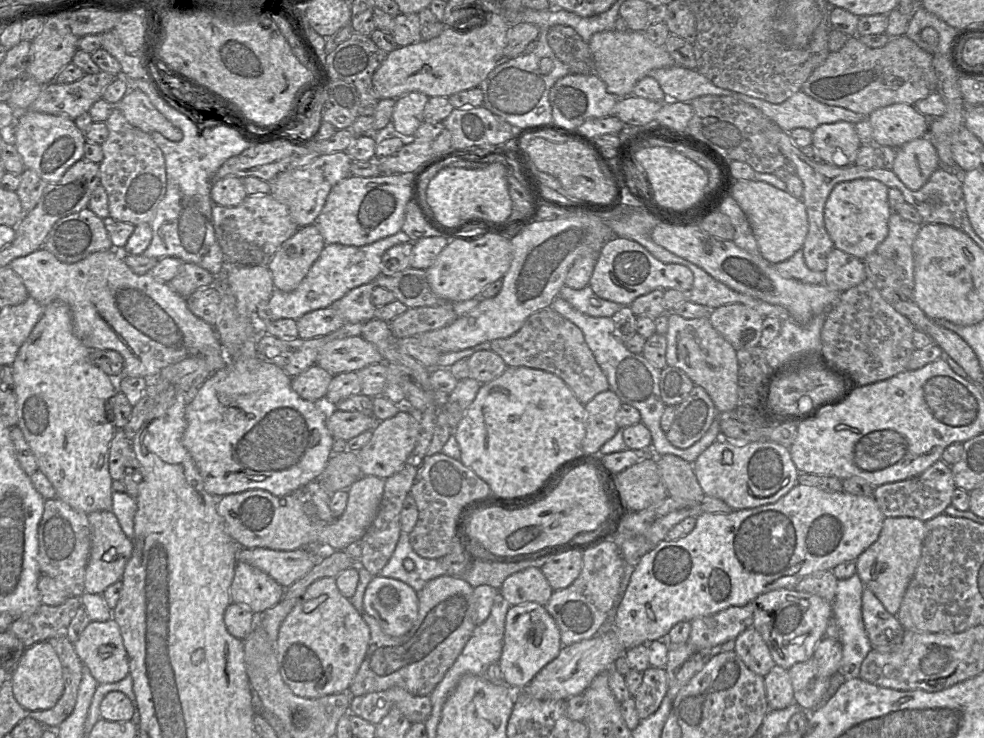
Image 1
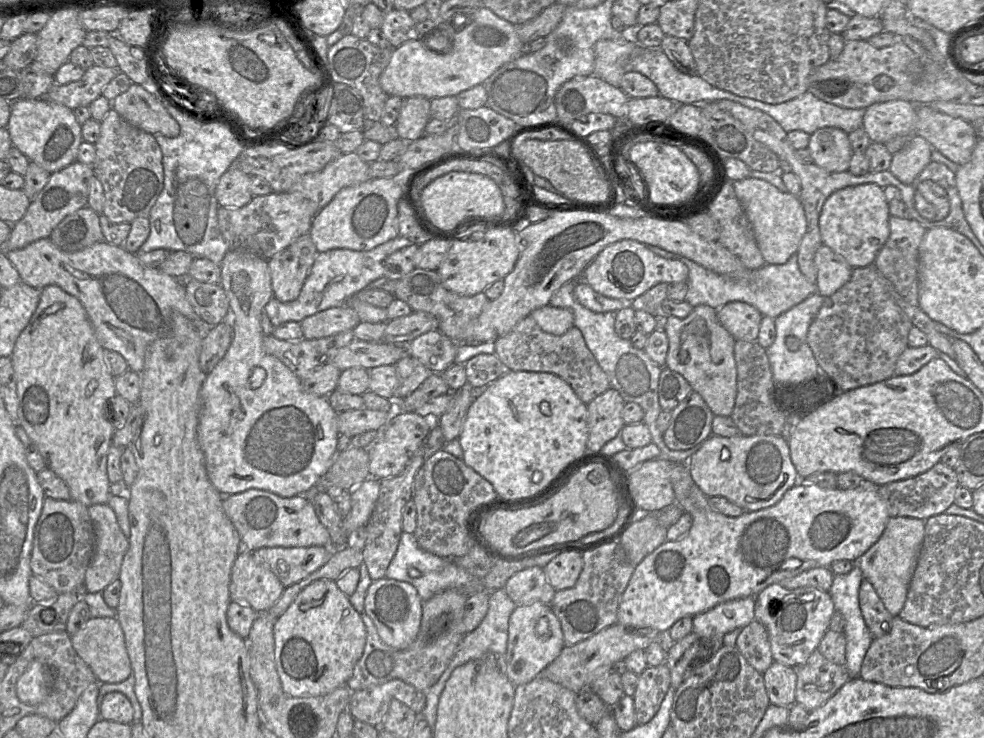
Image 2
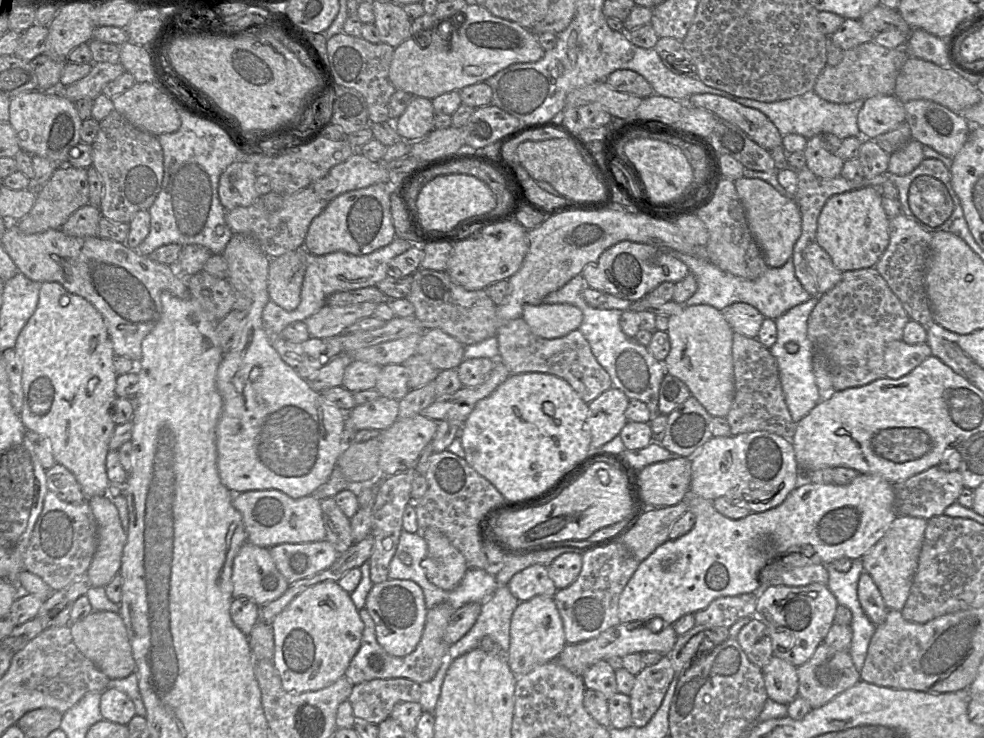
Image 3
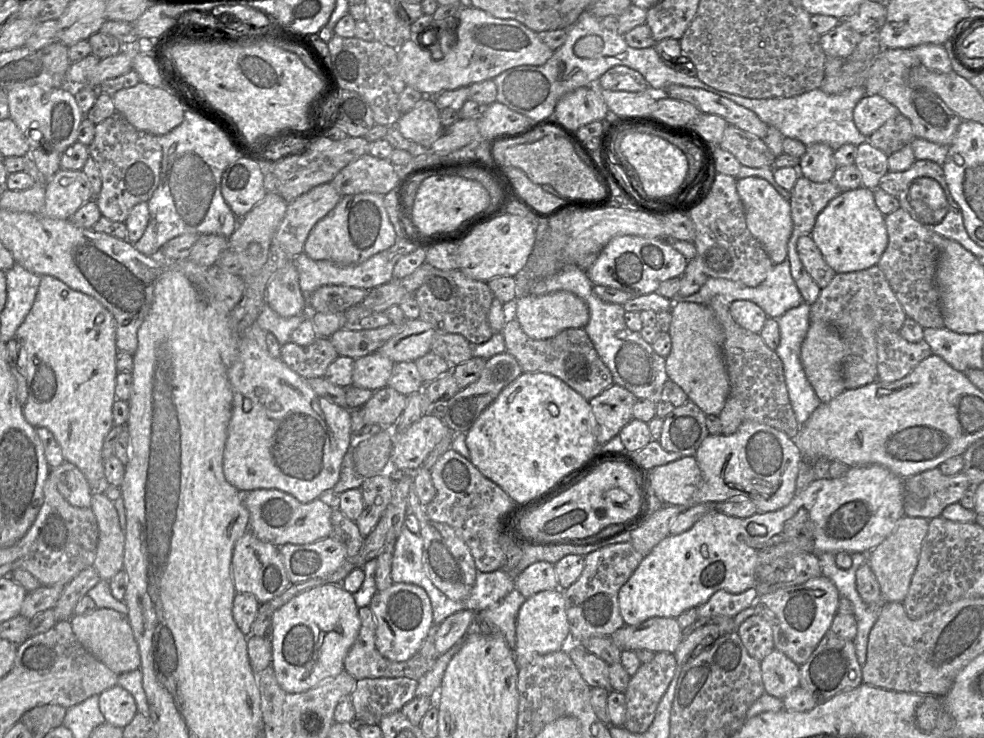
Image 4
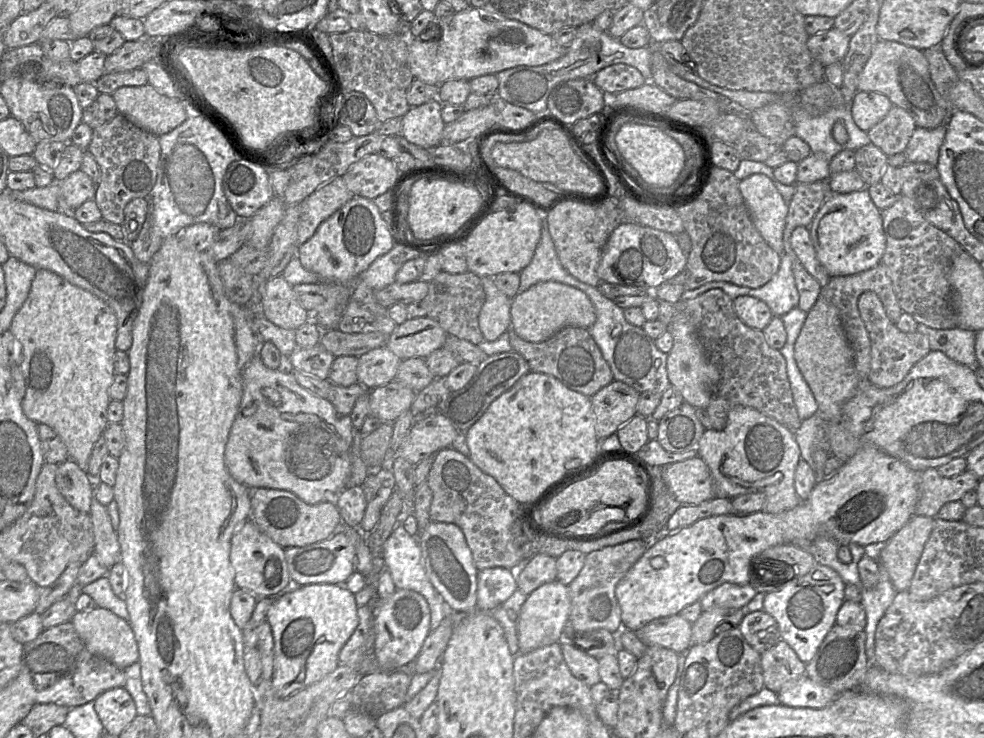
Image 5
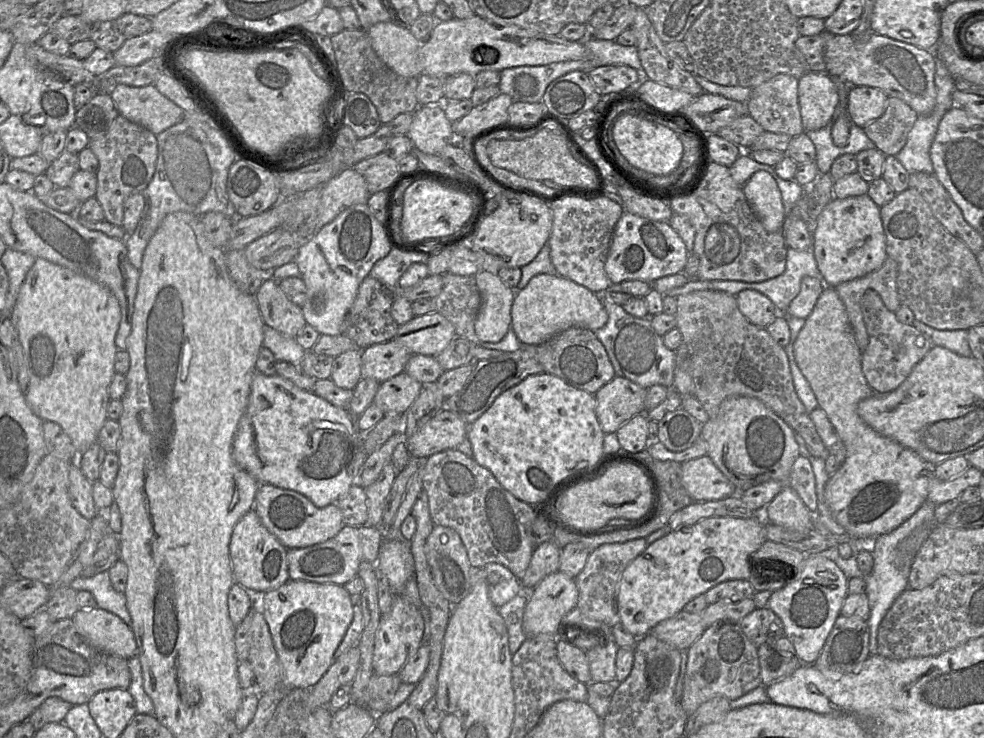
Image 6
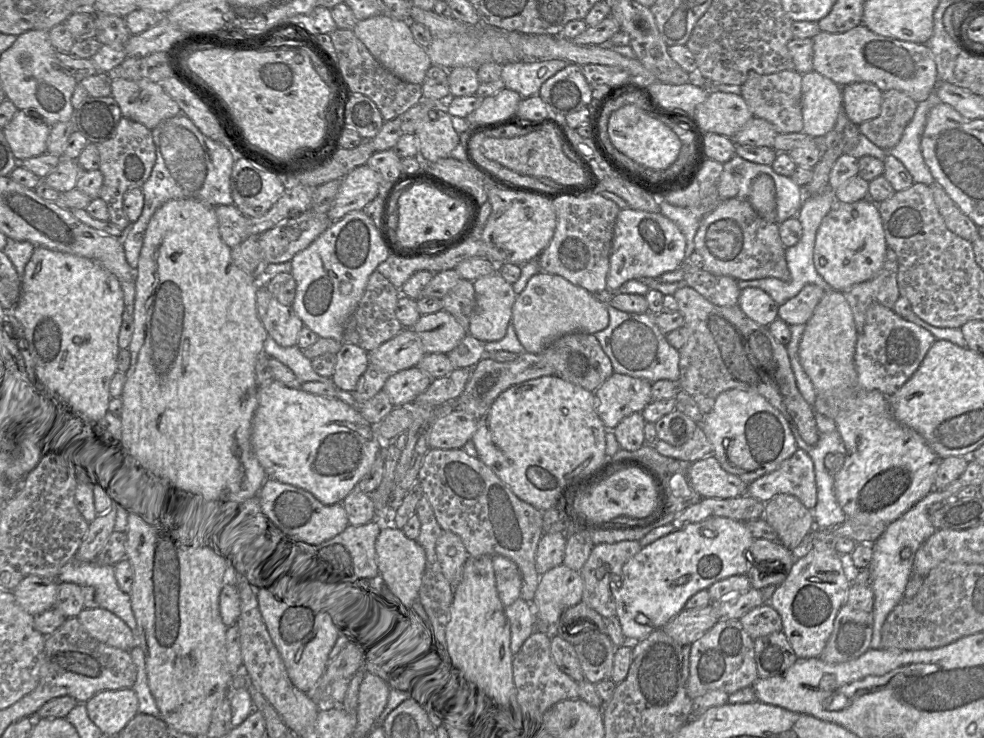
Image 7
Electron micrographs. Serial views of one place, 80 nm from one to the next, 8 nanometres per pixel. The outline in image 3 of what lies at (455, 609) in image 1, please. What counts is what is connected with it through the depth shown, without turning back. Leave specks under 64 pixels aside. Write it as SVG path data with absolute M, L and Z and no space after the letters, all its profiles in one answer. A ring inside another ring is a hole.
M441 603L428 609L421 639L416 648L406 656L396 657L388 654L377 642L374 622L365 607L362 608L358 611L359 617L364 624L361 644L352 658L345 676L353 685L374 679L390 678L407 678L418 684L430 681L439 670L442 659L450 646L444 641L443 637L454 611L448 603Z

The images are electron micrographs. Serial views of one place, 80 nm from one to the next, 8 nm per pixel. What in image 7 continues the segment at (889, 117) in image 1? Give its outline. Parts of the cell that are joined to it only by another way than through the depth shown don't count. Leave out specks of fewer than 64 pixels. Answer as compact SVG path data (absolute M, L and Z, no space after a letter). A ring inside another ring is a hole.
M856 82L842 87L842 108L856 126L879 116L882 91L873 83Z

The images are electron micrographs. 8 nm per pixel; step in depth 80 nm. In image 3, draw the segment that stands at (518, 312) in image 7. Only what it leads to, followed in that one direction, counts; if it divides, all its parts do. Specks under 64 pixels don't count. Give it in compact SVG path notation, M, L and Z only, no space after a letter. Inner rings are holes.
M568 303L525 304L521 316L531 331L542 338L554 339L580 327L582 311Z

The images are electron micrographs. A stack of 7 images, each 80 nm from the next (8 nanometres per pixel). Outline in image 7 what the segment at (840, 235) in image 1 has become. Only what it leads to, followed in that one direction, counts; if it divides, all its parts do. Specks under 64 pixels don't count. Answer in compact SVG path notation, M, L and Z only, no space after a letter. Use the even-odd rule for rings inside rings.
M869 198L853 203L836 201L817 230L813 262L816 271L832 289L844 292L881 271L887 248L878 204Z

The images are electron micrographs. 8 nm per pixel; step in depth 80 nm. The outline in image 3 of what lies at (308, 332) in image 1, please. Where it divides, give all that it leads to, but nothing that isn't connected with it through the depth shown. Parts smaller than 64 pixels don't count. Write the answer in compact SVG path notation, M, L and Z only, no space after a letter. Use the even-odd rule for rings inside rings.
M371 301L349 306L325 305L307 318L304 323L311 338L342 335L347 327L358 320L373 316L377 305L378 303Z

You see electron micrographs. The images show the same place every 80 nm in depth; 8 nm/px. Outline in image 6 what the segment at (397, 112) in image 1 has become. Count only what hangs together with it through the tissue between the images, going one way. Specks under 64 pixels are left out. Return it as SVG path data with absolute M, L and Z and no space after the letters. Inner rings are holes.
M443 103L419 106L407 136L416 147L426 154L438 154L448 143L458 142L453 123L446 117Z

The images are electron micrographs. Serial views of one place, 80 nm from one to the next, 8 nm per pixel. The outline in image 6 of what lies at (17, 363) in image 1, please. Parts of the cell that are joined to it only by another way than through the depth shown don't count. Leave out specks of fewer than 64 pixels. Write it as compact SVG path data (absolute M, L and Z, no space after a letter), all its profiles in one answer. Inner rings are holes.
M36 258L33 266L28 271L20 288L17 302L10 314L11 321L18 332L19 340L23 348L24 359L29 375L29 387L25 398L30 409L43 421L56 422L64 432L71 438L78 453L89 448L97 442L98 434L108 419L107 409L111 400L109 386L115 372L115 358L118 348L115 344L116 334L121 320L121 308L114 294L105 286L94 280L77 274L70 269L64 268L43 258Z

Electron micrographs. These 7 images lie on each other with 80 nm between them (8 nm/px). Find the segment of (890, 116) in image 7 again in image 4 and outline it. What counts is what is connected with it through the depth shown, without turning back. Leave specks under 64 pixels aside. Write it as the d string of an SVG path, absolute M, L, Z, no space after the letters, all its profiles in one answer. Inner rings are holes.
M899 113L873 132L869 136L868 142L890 156L909 144L913 138L915 136L910 120Z

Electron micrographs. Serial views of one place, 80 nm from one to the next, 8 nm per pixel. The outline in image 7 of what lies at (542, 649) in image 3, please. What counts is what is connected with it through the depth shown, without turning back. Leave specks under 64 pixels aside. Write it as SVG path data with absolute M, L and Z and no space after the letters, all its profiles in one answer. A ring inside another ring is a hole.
M564 564L558 565L540 576L531 603L536 618L536 629L550 638L556 635L554 628L564 610L582 601L583 579L580 571Z

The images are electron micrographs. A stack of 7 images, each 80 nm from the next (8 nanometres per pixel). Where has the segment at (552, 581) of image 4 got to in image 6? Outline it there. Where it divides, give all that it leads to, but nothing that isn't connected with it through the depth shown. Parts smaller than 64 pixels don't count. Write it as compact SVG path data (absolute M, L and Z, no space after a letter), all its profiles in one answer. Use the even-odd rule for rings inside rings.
M551 540L535 547L530 563L520 580L522 587L533 589L544 577L558 571L561 549Z

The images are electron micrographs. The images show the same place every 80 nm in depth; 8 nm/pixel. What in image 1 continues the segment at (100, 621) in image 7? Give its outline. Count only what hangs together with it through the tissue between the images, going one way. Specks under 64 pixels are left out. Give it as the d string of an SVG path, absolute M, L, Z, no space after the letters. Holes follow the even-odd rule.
M113 618L104 622L91 621L74 643L74 647L78 657L98 684L116 683L130 674L129 660L120 628Z

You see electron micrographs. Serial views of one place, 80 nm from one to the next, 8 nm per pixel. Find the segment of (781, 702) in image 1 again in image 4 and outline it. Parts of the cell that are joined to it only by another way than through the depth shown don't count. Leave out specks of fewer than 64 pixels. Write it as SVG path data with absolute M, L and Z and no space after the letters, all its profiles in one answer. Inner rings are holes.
M777 649L761 661L765 692L781 700L800 684L800 666Z

